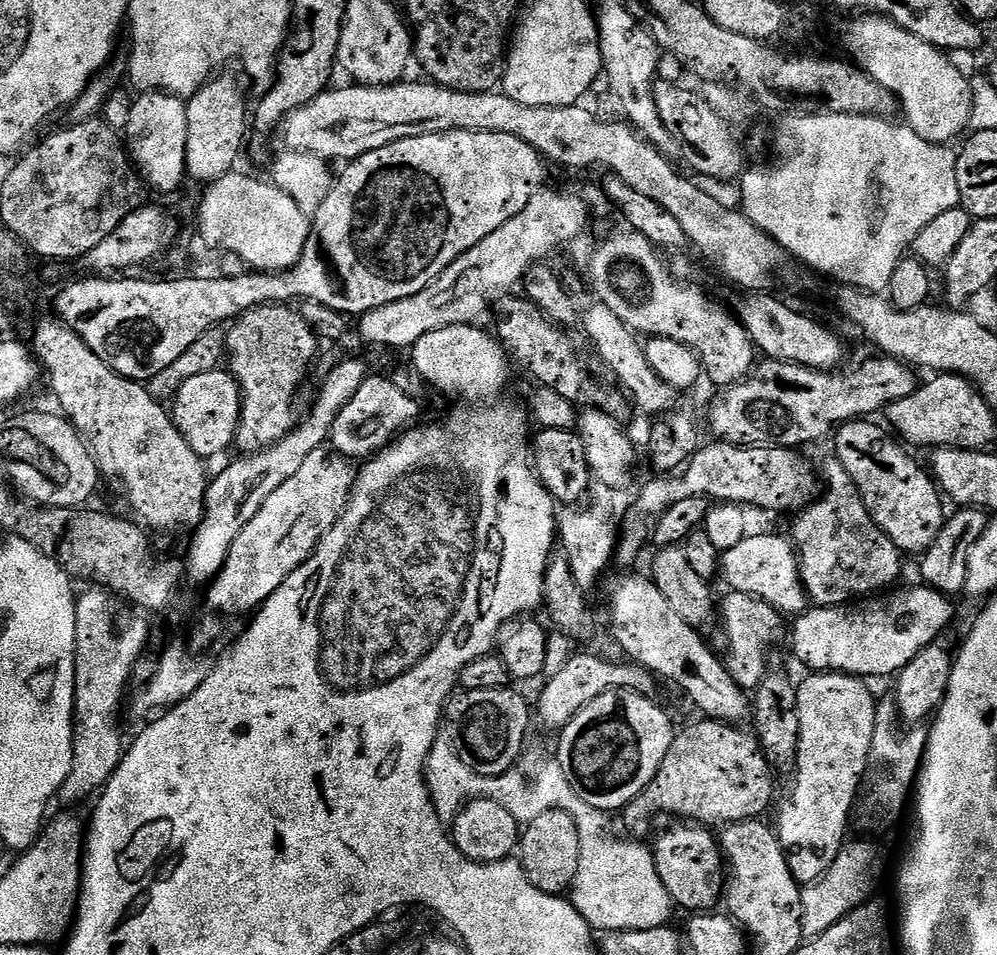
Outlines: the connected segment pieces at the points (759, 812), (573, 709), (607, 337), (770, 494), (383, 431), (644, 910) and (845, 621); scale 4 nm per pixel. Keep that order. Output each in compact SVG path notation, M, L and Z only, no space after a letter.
M700 718L700 719L697 719L697 721L698 721L697 724L692 724L689 726L689 728L682 729L681 732L679 729L679 731L677 731L675 735L673 735L672 745L670 746L670 750L666 754L666 758L662 758L662 766L658 766L658 774L654 774L654 778L652 779L652 781L650 781L650 783L647 784L647 786L645 786L644 792L640 796L636 797L635 800L630 801L628 803L628 807L623 809L622 817L624 816L624 820L626 823L644 824L647 822L648 819L651 818L651 816L656 816L659 814L659 812L665 812L665 814L668 816L676 816L672 818L679 818L681 821L684 821L684 822L695 822L697 825L700 825L700 826L713 826L712 824L720 824L719 826L727 826L729 824L737 824L738 822L742 822L743 820L755 820L757 818L763 817L765 815L763 812L766 811L768 807L770 807L769 809L773 807L773 804L772 804L772 776L774 777L774 769L770 761L768 761L768 759L764 756L764 752L760 748L760 744L758 740L756 739L756 737L753 735L753 733L748 730L746 730L746 732L743 732L742 730L743 727L740 727L734 724L725 724L723 720L709 720L707 718Z
M572 654L562 670L553 676L547 677L543 682L544 689L540 692L536 704L534 700L534 724L544 732L559 733L565 728L574 714L582 710L594 698L598 698L607 692L623 690L626 692L639 692L641 694L652 694L658 685L657 677L653 676L646 668L641 668L635 662L623 662L614 664L608 660L602 660L598 656L578 656Z
M592 302L592 305L582 312L582 329L588 335L590 343L596 347L598 355L604 359L604 364L610 371L616 375L615 383L626 393L629 401L636 404L644 412L656 412L655 414L664 414L673 407L672 404L678 396L677 389L672 388L666 382L662 382L650 366L648 359L644 357L644 350L637 333L627 328L610 310L599 302Z
M724 441L698 448L682 471L660 474L642 484L636 504L622 518L618 532L614 560L618 564L632 564L639 558L646 540L651 537L653 523L675 502L685 498L700 497L719 503L739 506L750 504L770 512L797 512L806 508L817 495L816 478L809 462L797 449L774 447L743 448Z
M376 374L369 376L364 380L362 386L355 395L355 398L342 409L336 421L331 428L329 445L337 455L343 456L348 460L365 460L380 452L381 449L387 448L388 445L400 435L403 431L407 431L417 420L420 414L420 406L416 402L415 397L402 392L395 386L389 377L376 376Z
M437 742L428 756L428 763L424 765L428 797L432 799L437 816L441 821L450 822L468 801L493 800L501 804L521 825L526 825L540 812L560 808L564 812L568 812L570 818L574 818L574 826L577 827L580 861L576 876L572 880L570 899L573 907L587 922L589 928L593 930L601 928L601 933L607 934L609 932L645 932L665 927L669 923L668 919L672 916L674 905L670 894L662 886L662 880L658 878L653 853L649 849L647 852L640 844L631 844L628 840L615 840L608 833L609 813L598 810L594 806L586 806L586 802L582 802L582 798L578 798L578 794L574 794L574 790L570 790L570 782L566 782L555 759L526 760L517 763L516 767L501 776L483 776L474 774L474 770L462 766L462 762L453 754L448 744Z
M927 586L919 587L897 587L887 594L851 606L809 607L804 615L795 617L793 654L802 663L809 664L813 673L847 672L849 676L861 678L899 674L921 650L943 637L940 635L952 620L952 604L948 601L951 599L943 592L935 592Z

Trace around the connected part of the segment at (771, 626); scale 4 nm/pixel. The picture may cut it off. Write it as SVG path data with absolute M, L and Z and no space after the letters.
M729 591L727 595L724 604L722 600L718 608L722 628L724 624L724 636L728 639L726 667L728 673L741 688L752 690L769 671L768 651L771 650L772 643L779 638L785 621L782 619L781 613L774 610L774 606L762 602L756 596L733 591Z

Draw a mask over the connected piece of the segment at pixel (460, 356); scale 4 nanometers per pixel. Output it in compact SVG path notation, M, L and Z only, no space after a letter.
M459 324L434 330L411 349L411 367L425 385L433 384L448 396L460 394L478 400L492 400L507 386L508 362L510 364L505 349L493 337L492 340L476 324Z

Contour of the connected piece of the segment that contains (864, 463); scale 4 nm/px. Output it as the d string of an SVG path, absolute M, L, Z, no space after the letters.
M861 418L850 420L847 424L842 424L835 429L835 459L851 478L852 485L855 486L860 499L864 501L870 518L874 518L876 525L892 539L894 546L904 554L908 554L908 552L923 554L938 538L946 519L942 493L936 487L936 481L932 479L929 471L925 467L923 469L914 457L908 456L907 450L909 451L909 449L907 447L899 448L878 425L872 423L876 422L868 418Z

